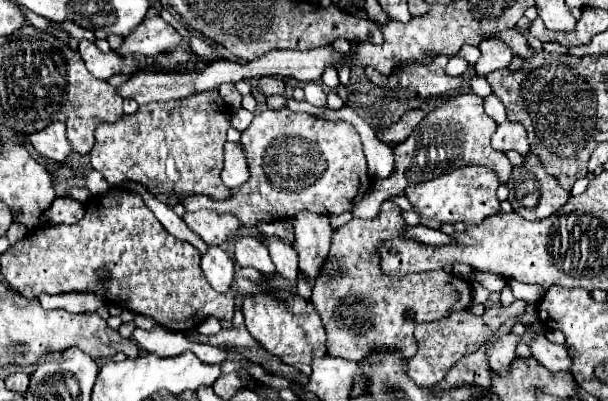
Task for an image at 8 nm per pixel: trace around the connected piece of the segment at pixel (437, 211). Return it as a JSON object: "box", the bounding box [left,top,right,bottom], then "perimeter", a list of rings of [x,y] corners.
{"box":[405,166,501,230],"perimeter":[[[469,166],[469,168],[453,170],[449,174],[443,174],[431,182],[423,182],[413,188],[407,186],[405,196],[411,202],[413,212],[419,214],[419,224],[439,230],[441,224],[447,222],[447,218],[461,218],[461,222],[465,222],[467,226],[473,226],[483,222],[487,216],[497,214],[501,210],[499,200],[495,196],[497,186],[499,186],[499,180],[489,172],[489,168]]]}

